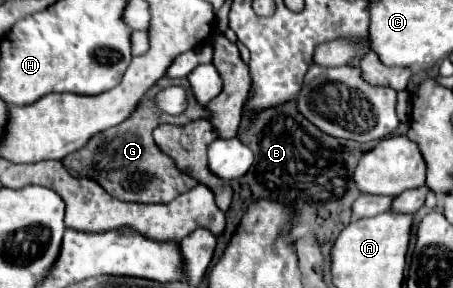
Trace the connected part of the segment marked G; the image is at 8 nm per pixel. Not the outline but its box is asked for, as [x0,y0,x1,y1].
[63,78,211,202]

